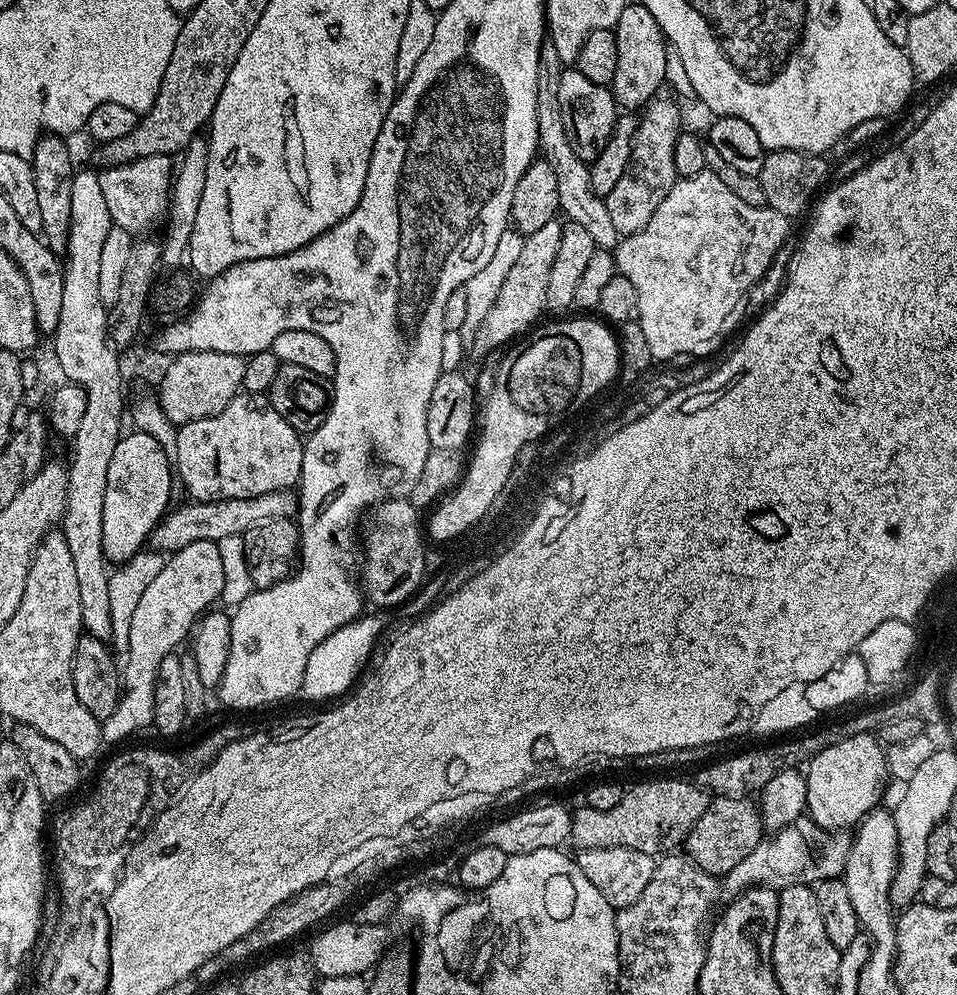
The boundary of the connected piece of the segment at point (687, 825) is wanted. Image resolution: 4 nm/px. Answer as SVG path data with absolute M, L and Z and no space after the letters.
M691 779L644 780L633 788L629 787L622 802L618 802L618 806L613 806L611 810L594 810L587 806L575 809L572 812L570 840L580 850L629 848L642 850L655 857L675 849L672 848L675 844L683 845L687 841L689 830L696 825L698 818L702 818L702 814L706 814L709 799L709 793Z

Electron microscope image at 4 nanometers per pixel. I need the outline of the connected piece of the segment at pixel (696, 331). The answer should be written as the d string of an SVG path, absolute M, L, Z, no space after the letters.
M705 170L702 174L694 174L694 178L677 179L676 185L666 194L666 198L662 198L662 202L658 206L658 210L654 210L654 218L650 218L650 222L646 222L646 226L642 230L638 230L633 236L625 236L614 249L616 258L616 267L619 275L630 278L630 282L634 282L634 286L638 290L638 310L640 311L640 329L646 334L646 340L649 343L650 354L653 361L656 362L672 362L675 356L686 356L690 352L695 353L698 346L708 343L710 340L716 340L720 335L725 335L726 318L730 318L730 314L734 314L736 309L741 307L742 301L745 299L746 293L756 284L763 275L766 274L767 268L774 262L775 255L783 246L784 242L789 239L788 224L789 217L778 214L773 208L750 206L749 203L742 202L737 194L729 189L716 177L714 173Z

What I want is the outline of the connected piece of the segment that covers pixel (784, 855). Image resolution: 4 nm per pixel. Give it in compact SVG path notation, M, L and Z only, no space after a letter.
M801 814L784 828L775 829L770 838L761 840L734 870L722 878L722 888L728 894L739 894L749 888L775 888L777 890L795 884L815 886L822 880L835 880L843 877L852 857L853 837L844 830L820 828L808 814Z

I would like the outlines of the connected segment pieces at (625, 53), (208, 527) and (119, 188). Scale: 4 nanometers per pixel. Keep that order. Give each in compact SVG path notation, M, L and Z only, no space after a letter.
M629 2L626 5L614 31L618 42L618 67L614 70L614 78L610 85L612 97L621 109L643 109L659 93L656 91L665 87L666 50L669 45L654 14L650 14L650 10L646 10L646 6L638 2Z
M285 490L258 494L258 498L230 498L229 500L198 500L187 502L181 508L169 511L157 524L150 537L150 544L161 554L171 554L182 550L182 546L190 546L190 542L234 538L243 536L246 530L254 526L262 526L262 522L278 522L290 520L298 512L298 496L295 491Z
M151 156L138 162L103 169L99 173L102 194L106 207L110 209L113 225L131 234L151 233L148 231L168 215L173 175L174 160L170 156Z

